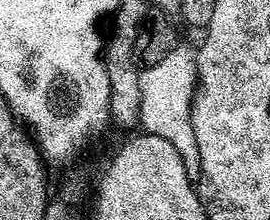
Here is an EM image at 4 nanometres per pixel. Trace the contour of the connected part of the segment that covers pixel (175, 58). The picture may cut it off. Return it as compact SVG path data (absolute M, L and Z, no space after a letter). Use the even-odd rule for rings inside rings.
M178 43L175 48L159 63L140 70L139 91L141 92L141 115L139 125L144 132L159 135L159 139L167 139L185 164L185 170L190 179L195 179L199 171L199 151L195 143L195 133L191 131L189 112L193 106L195 92L195 53L188 49L185 43Z

